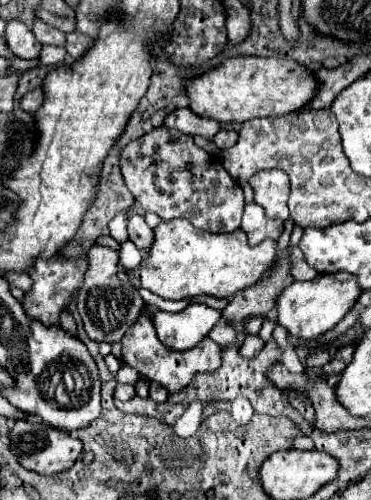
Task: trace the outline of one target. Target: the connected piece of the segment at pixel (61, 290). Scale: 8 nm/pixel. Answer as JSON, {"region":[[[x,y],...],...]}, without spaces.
{"region":[[[42,259],[34,265],[34,271],[30,271],[30,277],[34,279],[34,287],[30,293],[26,293],[22,305],[30,319],[38,319],[46,325],[58,325],[58,317],[64,309],[68,309],[70,297],[78,291],[76,287],[82,287],[82,275],[86,271],[86,259],[80,261],[60,261],[60,259]]]}

